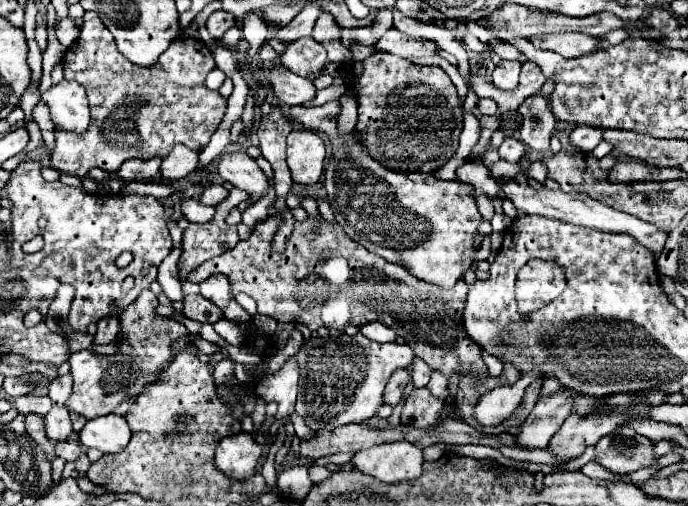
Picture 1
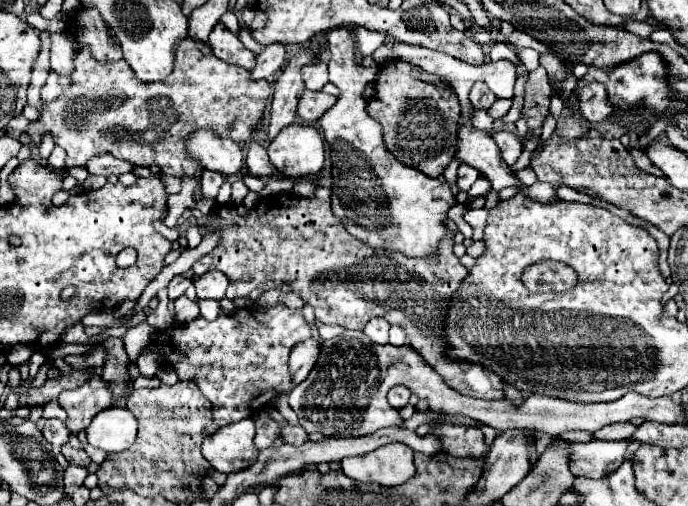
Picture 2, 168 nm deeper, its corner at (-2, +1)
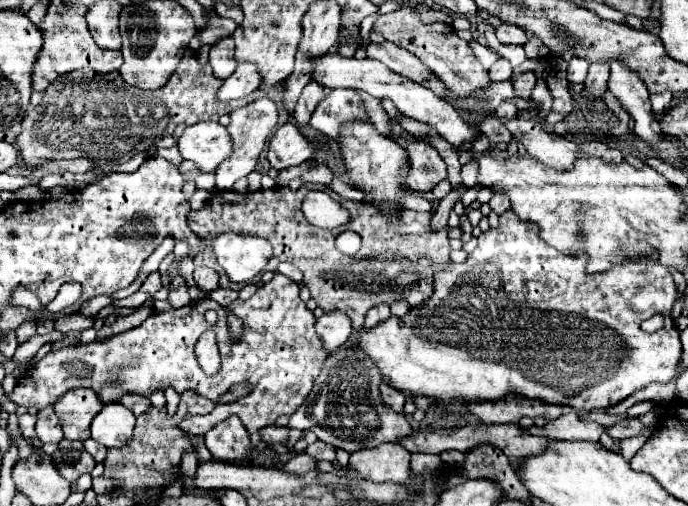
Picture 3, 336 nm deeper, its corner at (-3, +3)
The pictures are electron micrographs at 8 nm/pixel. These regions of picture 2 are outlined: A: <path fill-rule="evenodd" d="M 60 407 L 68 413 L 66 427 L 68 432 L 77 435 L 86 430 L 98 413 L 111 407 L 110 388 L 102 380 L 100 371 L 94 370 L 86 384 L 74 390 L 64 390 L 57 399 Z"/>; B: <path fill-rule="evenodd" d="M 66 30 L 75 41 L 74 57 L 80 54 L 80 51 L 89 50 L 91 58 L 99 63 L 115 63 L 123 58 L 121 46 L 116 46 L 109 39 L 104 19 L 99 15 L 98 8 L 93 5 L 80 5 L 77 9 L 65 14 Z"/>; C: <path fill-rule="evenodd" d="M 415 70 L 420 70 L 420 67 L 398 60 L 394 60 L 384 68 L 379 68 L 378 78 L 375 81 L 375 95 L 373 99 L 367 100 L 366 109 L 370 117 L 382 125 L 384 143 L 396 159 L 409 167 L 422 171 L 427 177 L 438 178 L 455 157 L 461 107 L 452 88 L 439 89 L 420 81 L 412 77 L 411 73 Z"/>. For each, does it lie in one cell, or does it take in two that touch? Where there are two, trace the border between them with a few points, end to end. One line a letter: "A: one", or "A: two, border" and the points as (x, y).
A: one
B: one
C: one

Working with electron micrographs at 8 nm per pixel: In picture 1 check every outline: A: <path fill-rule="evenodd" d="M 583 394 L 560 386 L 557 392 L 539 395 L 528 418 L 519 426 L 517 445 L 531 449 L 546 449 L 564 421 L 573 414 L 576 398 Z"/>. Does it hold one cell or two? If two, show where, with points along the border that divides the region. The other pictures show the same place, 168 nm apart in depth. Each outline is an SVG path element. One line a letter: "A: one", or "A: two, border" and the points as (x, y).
A: one

